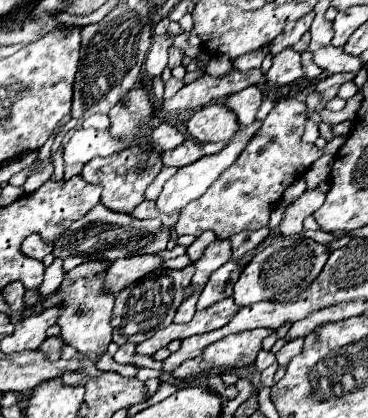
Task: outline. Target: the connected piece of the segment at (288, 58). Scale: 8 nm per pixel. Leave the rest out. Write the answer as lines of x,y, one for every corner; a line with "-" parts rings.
286,48
280,54
276,54
272,68
266,72
268,84
278,84
278,86
296,82
300,78
304,78
302,60
300,60
300,54
294,52
292,48

